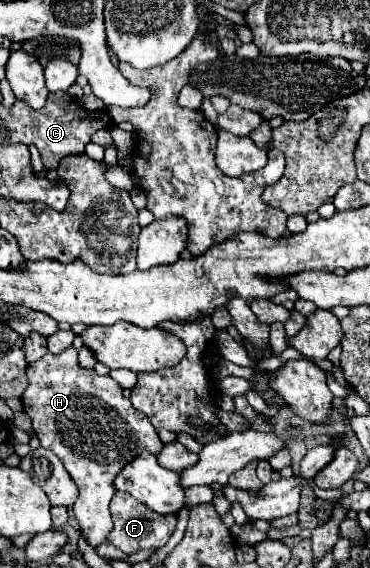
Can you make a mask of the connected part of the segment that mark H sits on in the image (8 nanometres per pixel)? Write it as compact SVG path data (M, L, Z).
M72 346L68 350L64 350L62 354L42 356L42 360L28 366L26 374L28 374L28 388L22 396L24 412L32 418L32 428L36 432L36 436L40 438L42 448L52 450L62 460L64 468L76 482L80 496L74 502L72 510L80 524L82 536L88 540L90 546L96 548L98 544L108 542L108 536L114 526L110 512L108 512L108 504L110 504L112 496L116 494L114 478L126 464L134 462L136 456L140 456L142 452L158 454L164 448L164 444L162 444L160 436L156 434L156 430L152 428L150 420L146 420L146 416L138 414L132 408L130 400L124 398L118 382L114 382L110 376L98 376L94 370L80 368L78 352Z

